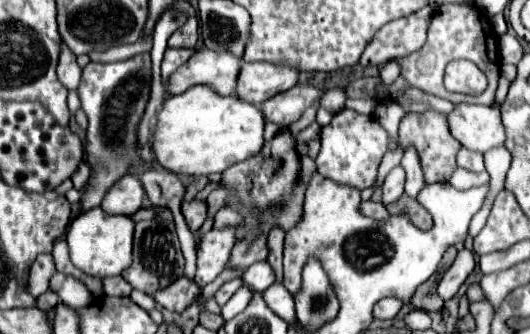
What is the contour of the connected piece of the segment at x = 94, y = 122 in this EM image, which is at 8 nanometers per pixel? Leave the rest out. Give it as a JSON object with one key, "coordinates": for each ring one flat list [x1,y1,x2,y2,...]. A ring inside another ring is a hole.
{"coordinates":[[143,52,121,62,89,62,83,68,79,98,81,108,87,114,89,128,85,134,85,158,91,168,91,178,81,192,79,210,91,210,99,206,109,188,129,174,129,170,141,162,137,128,145,114,151,94,151,54]]}

